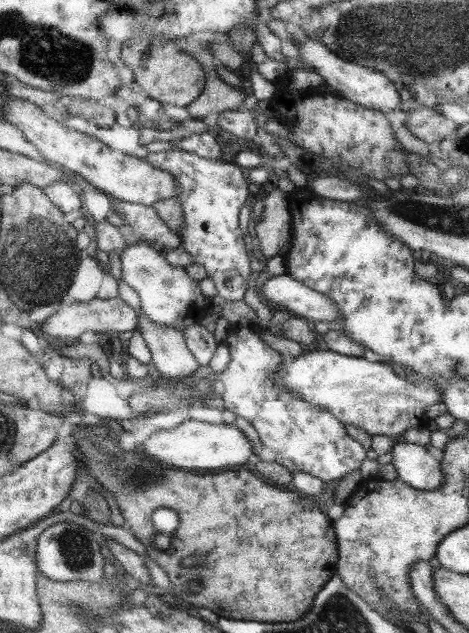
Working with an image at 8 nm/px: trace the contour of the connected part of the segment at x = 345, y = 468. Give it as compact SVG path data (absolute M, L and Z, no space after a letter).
M256 327L229 329L224 345L230 350L230 363L224 372L219 373L217 384L221 391L225 409L240 416L257 430L262 444L265 444L274 452L274 460L287 468L291 473L307 472L316 478L320 478L326 485L338 483L352 470L358 470L364 460L367 459L364 446L352 439L340 419L332 415L328 410L313 403L308 403L300 394L276 387L272 383L272 376L278 372L283 358L278 351L272 349L260 336Z

